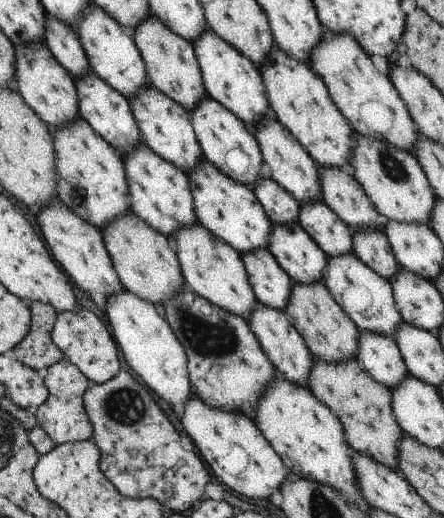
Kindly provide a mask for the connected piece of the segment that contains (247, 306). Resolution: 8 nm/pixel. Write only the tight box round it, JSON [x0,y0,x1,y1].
[169,222,256,318]

